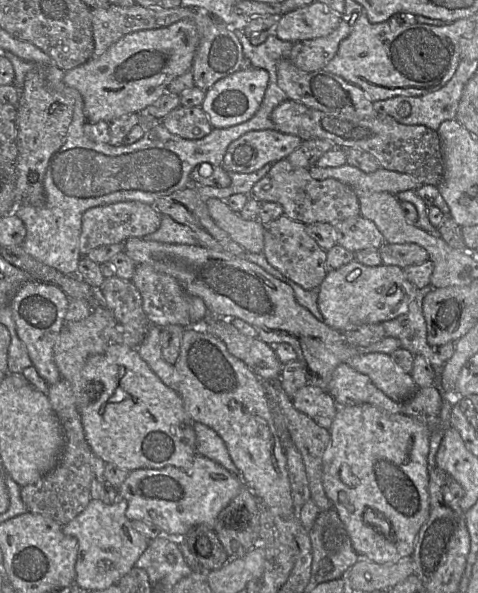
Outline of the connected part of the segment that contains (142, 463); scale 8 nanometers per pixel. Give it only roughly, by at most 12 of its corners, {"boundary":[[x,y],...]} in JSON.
{"boundary":[[112,344],[81,374],[95,455],[128,471],[198,454],[178,391],[135,347]]}

